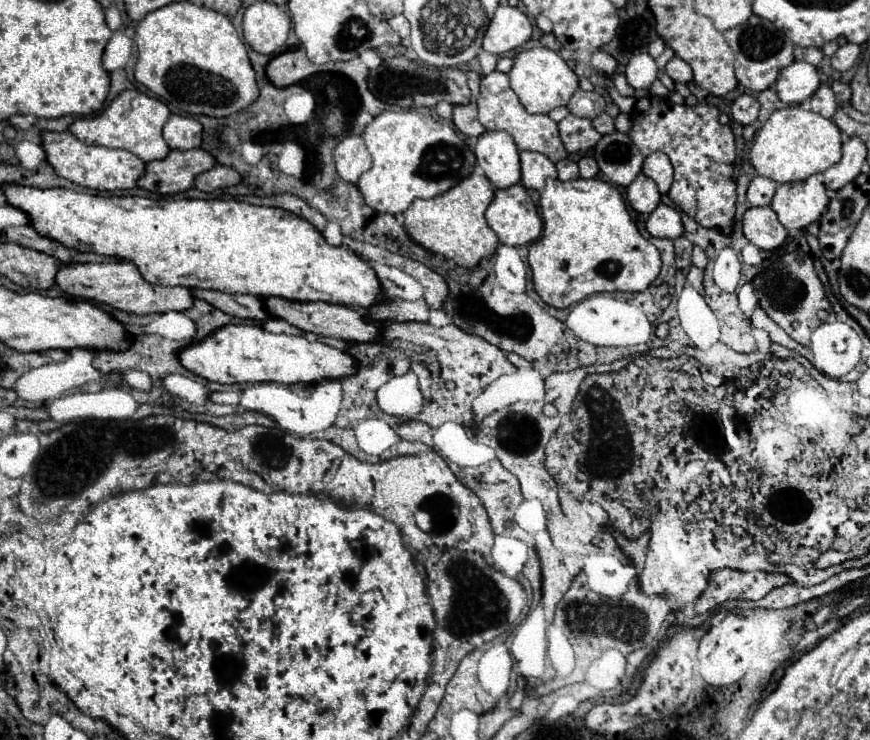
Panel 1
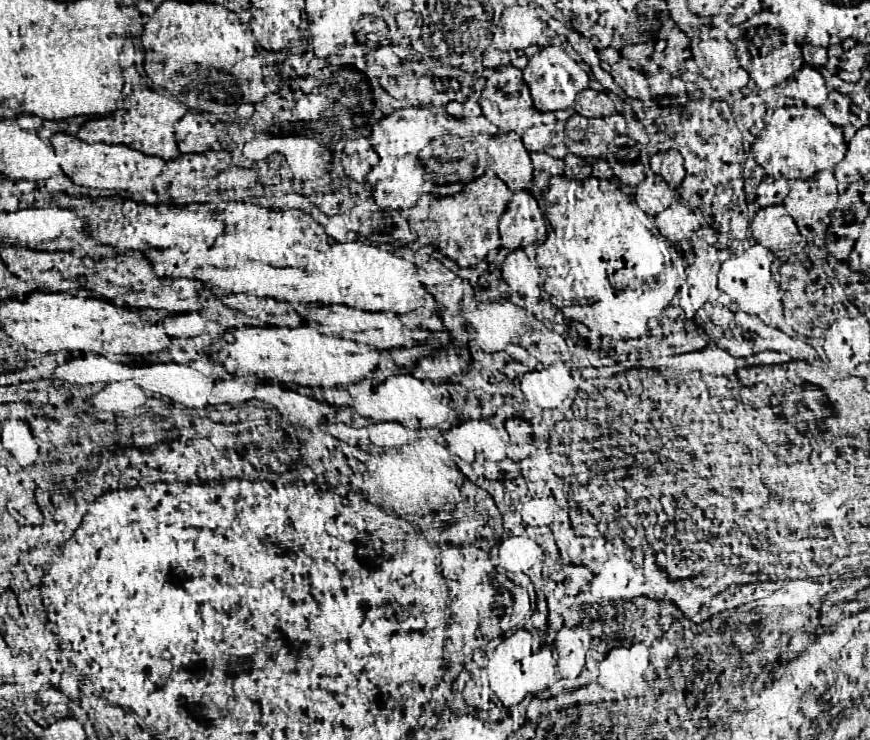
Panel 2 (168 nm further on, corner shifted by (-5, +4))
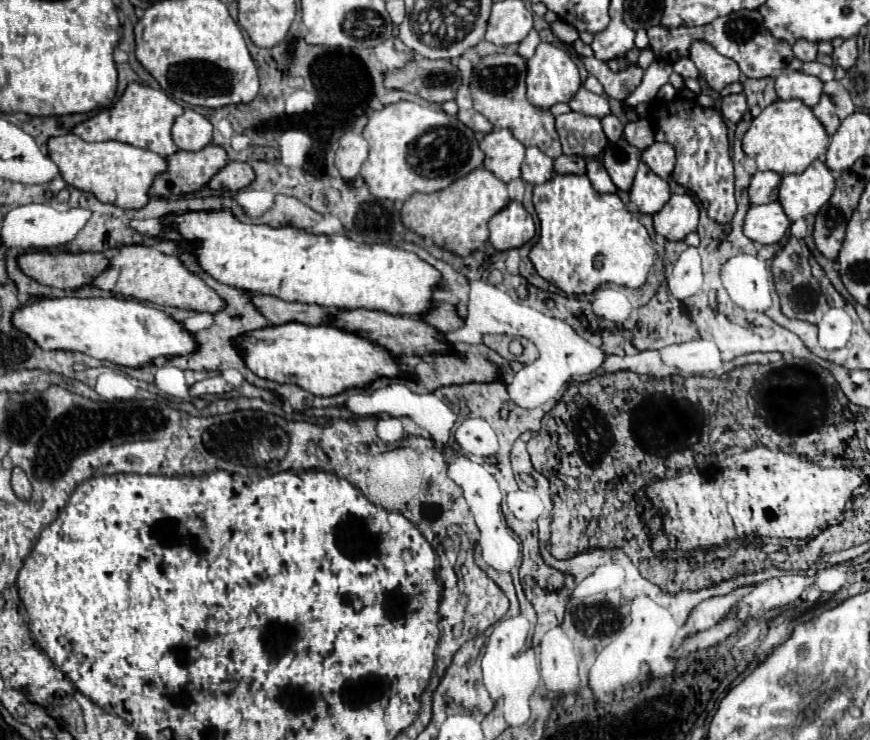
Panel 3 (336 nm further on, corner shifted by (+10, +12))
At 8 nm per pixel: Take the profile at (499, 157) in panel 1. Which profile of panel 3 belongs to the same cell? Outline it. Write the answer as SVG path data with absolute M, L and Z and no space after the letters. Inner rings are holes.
M494 129L480 141L484 151L484 167L492 171L500 181L508 183L520 177L520 165L524 159L524 145L514 139L508 129Z

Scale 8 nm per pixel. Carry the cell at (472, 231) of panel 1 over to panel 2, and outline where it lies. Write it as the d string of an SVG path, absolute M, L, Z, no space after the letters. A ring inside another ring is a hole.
M483 175L457 195L449 195L449 197L421 195L419 203L409 213L411 225L417 235L429 239L431 243L441 245L441 251L461 267L475 267L489 253L501 247L497 225L509 203L509 197L511 191L495 175L491 177Z

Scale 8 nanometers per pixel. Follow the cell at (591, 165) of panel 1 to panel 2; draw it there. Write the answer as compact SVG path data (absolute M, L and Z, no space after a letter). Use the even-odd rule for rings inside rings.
M603 157L595 161L595 165L593 165L593 175L595 175L597 179L607 179L607 181L611 181L611 179L613 179L611 167L609 167L609 163L607 163Z

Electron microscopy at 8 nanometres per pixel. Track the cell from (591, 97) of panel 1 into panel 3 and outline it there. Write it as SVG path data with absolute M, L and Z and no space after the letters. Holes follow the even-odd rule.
M580 87L574 97L570 99L570 109L576 113L584 113L584 115L592 115L592 117L604 117L610 113L608 107L608 99L604 95L596 95L592 91L588 91L586 87Z

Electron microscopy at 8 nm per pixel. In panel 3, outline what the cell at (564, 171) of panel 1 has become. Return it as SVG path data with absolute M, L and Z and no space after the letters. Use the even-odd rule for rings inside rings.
M560 155L556 161L556 173L576 173L582 175L586 171L586 161L578 155Z

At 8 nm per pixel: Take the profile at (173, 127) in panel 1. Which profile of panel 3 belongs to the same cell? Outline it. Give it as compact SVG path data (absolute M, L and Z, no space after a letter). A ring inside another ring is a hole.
M184 109L184 113L174 119L172 141L178 149L200 151L212 141L212 125L204 115Z

